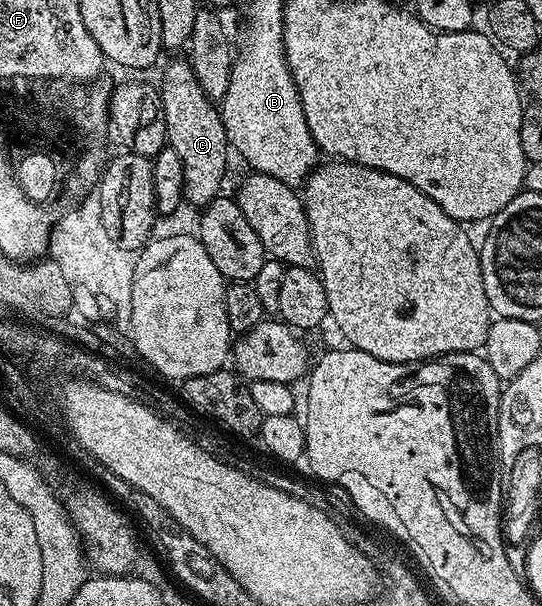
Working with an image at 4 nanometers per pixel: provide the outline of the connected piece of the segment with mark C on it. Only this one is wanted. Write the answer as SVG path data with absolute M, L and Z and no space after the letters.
M186 76L162 86L160 104L167 145L172 146L174 152L178 152L178 160L182 160L184 201L189 207L209 206L215 198L221 197L220 185L224 182L230 155L226 128L217 103L204 94L192 76Z

